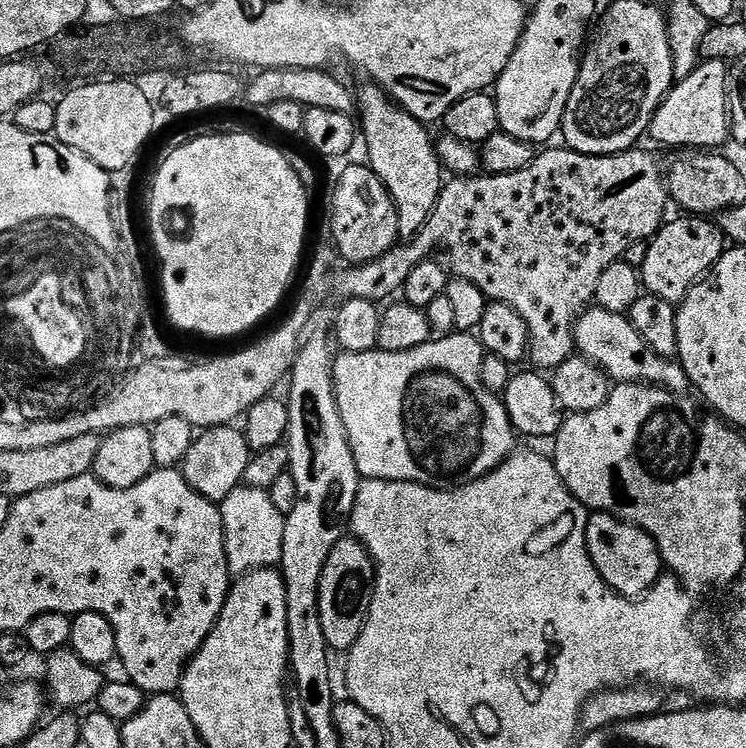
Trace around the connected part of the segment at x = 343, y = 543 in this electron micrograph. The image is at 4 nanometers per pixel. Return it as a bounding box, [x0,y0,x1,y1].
[318,538,376,654]

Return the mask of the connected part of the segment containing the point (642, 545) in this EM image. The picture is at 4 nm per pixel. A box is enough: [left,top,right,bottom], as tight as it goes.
[586,512,662,598]

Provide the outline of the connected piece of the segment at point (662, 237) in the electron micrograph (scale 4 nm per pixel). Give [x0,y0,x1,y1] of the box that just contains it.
[642,215,726,306]

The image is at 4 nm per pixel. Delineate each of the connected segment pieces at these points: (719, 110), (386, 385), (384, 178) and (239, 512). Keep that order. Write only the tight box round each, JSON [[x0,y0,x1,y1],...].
[[647,60,729,150],[332,331,518,489],[355,82,442,242],[218,486,284,578]]

